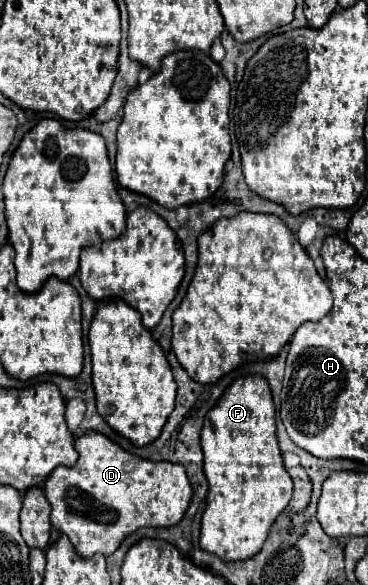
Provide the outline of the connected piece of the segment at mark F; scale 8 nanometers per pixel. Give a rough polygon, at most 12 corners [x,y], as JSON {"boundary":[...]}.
{"boundary":[[241,376],[203,422],[201,548],[261,550],[293,482],[271,388]]}

